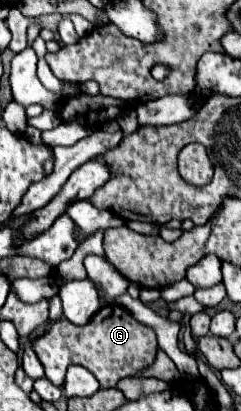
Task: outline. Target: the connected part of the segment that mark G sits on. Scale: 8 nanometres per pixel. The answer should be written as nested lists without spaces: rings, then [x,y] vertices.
[[[107,304],[85,326],[75,326],[67,318],[57,320],[47,334],[33,342],[33,350],[45,368],[45,376],[55,386],[63,386],[67,368],[79,364],[99,380],[101,388],[113,388],[121,378],[133,376],[155,362],[157,338],[153,328],[137,322],[129,310],[117,304]]]

